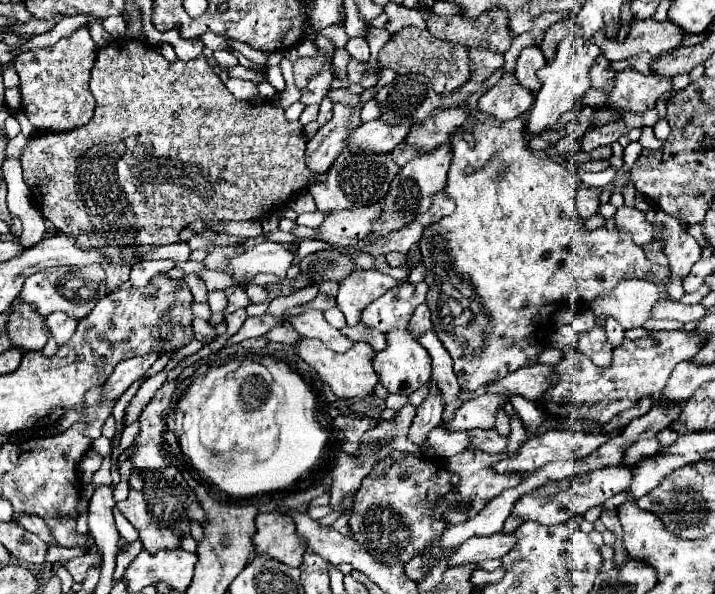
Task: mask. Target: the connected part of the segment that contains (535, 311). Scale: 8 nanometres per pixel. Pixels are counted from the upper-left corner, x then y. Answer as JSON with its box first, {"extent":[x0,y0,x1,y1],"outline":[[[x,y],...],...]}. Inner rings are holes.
{"extent":[420,115,670,391],"outline":[[[470,115],[458,129],[456,135],[452,135],[448,147],[452,153],[452,165],[448,171],[448,183],[444,187],[444,193],[456,203],[456,211],[450,217],[442,217],[438,223],[432,223],[424,229],[422,237],[420,237],[420,251],[422,251],[422,263],[426,267],[426,277],[424,281],[428,283],[428,297],[426,303],[430,307],[432,313],[432,325],[434,325],[434,333],[438,335],[438,339],[442,341],[442,345],[446,347],[446,351],[450,353],[450,357],[454,359],[454,373],[458,377],[460,387],[466,387],[470,391],[492,383],[494,379],[502,379],[502,375],[508,375],[520,367],[526,365],[534,365],[538,359],[538,353],[544,349],[544,339],[546,339],[546,329],[548,329],[548,321],[552,311],[556,311],[556,307],[564,301],[575,304],[579,300],[591,301],[592,299],[602,295],[602,291],[614,287],[614,283],[618,283],[620,279],[646,279],[646,281],[658,282],[670,275],[669,266],[660,266],[646,259],[642,247],[630,243],[630,239],[626,239],[626,235],[622,235],[622,231],[618,229],[598,229],[598,231],[588,231],[582,225],[582,217],[578,215],[576,207],[574,207],[574,195],[580,187],[580,181],[574,173],[570,173],[566,167],[562,167],[556,161],[550,159],[540,159],[536,157],[530,149],[528,143],[524,139],[524,123],[520,117],[510,119],[510,121],[502,121],[500,125],[494,125],[494,117],[492,115],[482,115],[480,119],[476,115]],[[466,131],[472,133],[474,137],[474,145],[470,145],[468,141],[464,141],[460,135],[464,135]]]}

